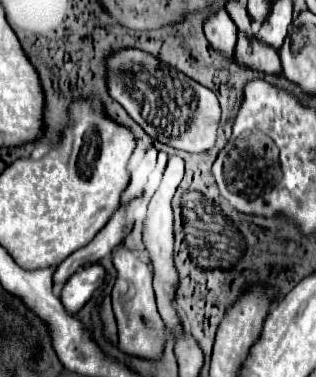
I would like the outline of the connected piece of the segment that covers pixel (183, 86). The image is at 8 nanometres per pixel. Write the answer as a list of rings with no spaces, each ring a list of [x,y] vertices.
[[[138,48],[112,50],[106,58],[106,84],[108,94],[154,140],[186,152],[206,152],[216,144],[220,124],[216,94],[160,58]]]

